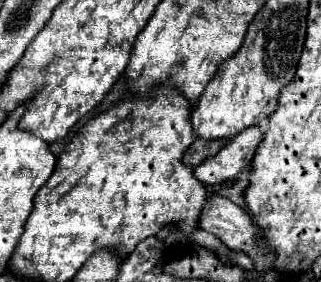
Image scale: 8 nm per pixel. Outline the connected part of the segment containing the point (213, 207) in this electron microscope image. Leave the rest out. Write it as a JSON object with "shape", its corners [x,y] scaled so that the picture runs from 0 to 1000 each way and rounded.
{"shape":[[[657,688],[645,702],[645,716],[614,773],[614,809],[632,809],[632,816],[670,830],[720,887],[751,887],[782,908],[782,887],[794,879],[794,801],[782,801],[782,773],[769,773],[769,752],[751,730],[726,723],[720,709],[695,702],[688,688]]]}

